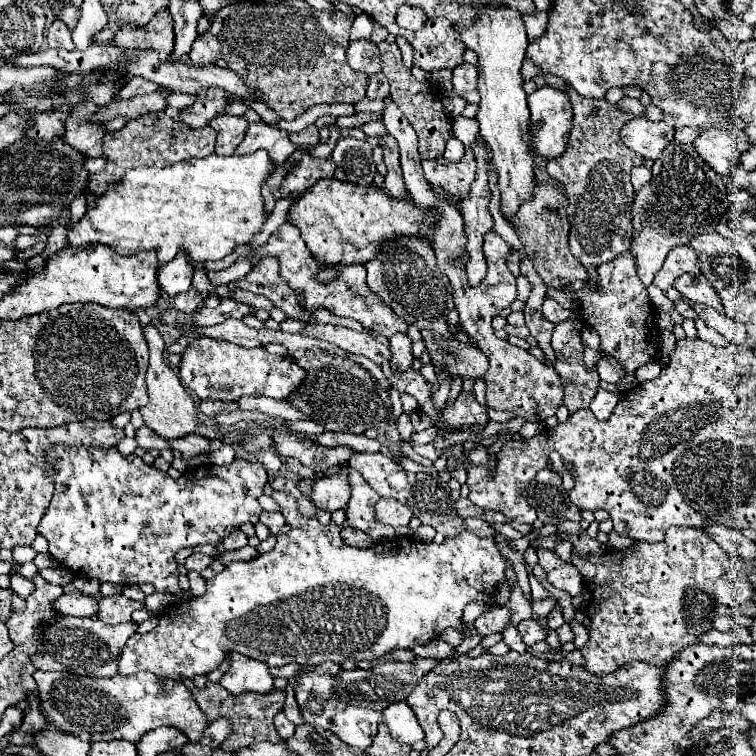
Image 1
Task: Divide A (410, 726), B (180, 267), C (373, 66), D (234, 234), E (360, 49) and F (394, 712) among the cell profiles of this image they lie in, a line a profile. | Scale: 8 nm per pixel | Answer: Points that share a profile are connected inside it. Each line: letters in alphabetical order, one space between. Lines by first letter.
A F
B
C E
D

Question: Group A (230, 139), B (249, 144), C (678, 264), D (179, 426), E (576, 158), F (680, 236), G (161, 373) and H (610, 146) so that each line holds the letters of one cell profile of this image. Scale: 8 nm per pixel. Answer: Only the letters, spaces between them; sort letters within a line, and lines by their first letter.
A
B
C
D G
E H
F

